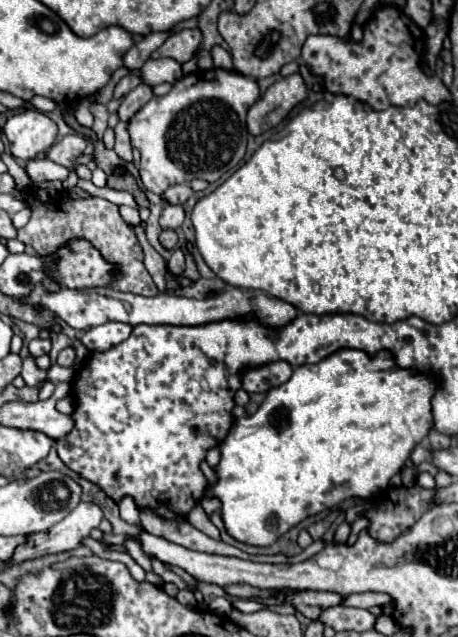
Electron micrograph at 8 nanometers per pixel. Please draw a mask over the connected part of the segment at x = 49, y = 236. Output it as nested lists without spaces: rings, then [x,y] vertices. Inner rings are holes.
[[[60,195],[54,203],[36,203],[32,207],[32,215],[26,227],[18,231],[18,239],[30,245],[38,255],[54,255],[60,247],[64,247],[70,239],[86,239],[116,267],[114,279],[110,287],[118,291],[130,291],[136,295],[156,295],[158,289],[144,267],[144,253],[138,243],[134,229],[120,217],[118,207],[100,197],[86,197],[86,199],[70,199]]]

